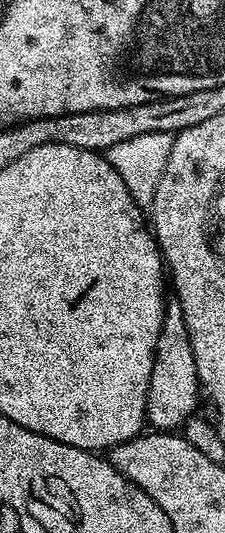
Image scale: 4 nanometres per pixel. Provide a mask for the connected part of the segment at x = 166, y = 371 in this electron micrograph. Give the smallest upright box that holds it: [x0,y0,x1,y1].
[146,300,198,432]

